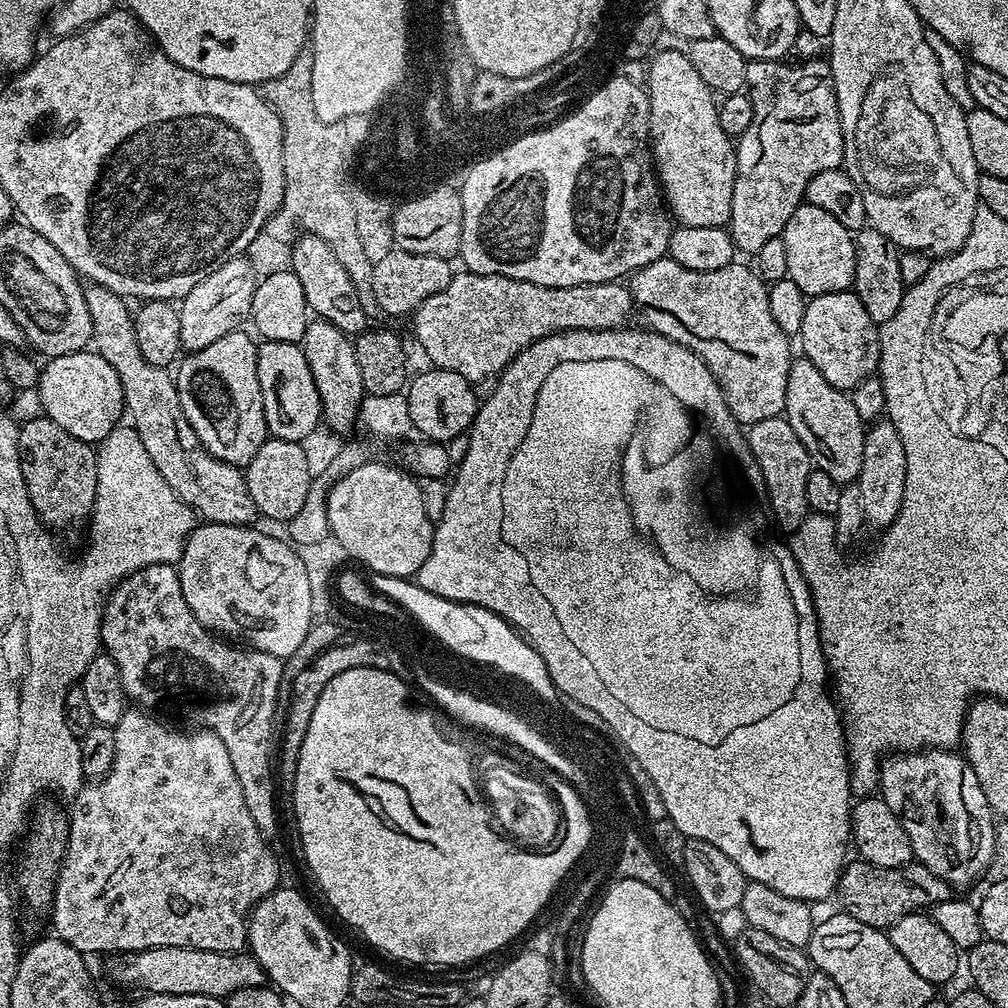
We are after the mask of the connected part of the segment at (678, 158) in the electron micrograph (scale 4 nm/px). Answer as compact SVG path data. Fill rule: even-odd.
M668 48L665 52L660 52L657 56L656 54L657 52L647 61L649 64L646 91L650 102L652 158L666 207L677 225L725 227L732 218L736 144L733 137L728 136L726 130L722 130L717 97L712 88L702 82L698 70L694 70L694 62L690 62L687 51L675 52L674 49Z

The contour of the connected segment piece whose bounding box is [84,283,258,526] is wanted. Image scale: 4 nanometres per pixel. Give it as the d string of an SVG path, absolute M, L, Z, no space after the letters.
M94 283L85 287L84 297L92 323L91 347L106 358L110 366L114 366L122 382L127 419L136 429L138 438L142 438L142 446L146 446L150 462L158 466L158 474L166 478L170 490L174 490L174 494L178 494L178 498L186 502L201 521L255 525L258 513L244 481L244 472L207 452L182 410L175 375L168 368L159 368L142 358L132 325L134 312L131 307L128 309L129 301L114 290Z

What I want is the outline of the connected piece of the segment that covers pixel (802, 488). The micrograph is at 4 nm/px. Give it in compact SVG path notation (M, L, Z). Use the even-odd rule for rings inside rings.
M783 415L765 418L749 425L746 439L753 459L761 470L766 487L767 503L775 523L777 520L786 530L785 533L796 532L811 511L807 484L814 465L808 451Z

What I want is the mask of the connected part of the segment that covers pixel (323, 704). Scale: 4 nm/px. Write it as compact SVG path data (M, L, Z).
M355 668L354 670L346 670L346 674L338 674L338 678L334 678L326 685L326 690L322 690L322 698L318 698L318 706L314 706L314 715L310 718L310 727L306 729L306 739L302 741L302 750L298 754L298 766L296 767L296 777L294 778L294 790L291 798L294 802L294 814L296 815L295 835L300 835L300 848L304 851L304 860L308 863L308 868L312 871L312 876L316 879L318 887L324 891L324 896L328 899L328 904L349 924L352 928L357 928L370 943L376 948L381 948L388 956L397 956L400 960L409 960L412 964L468 964L471 960L480 960L483 956L488 956L491 952L496 952L499 948L504 948L511 942L515 936L520 936L532 924L532 919L539 914L544 908L544 903L552 896L552 891L559 886L564 880L564 875L575 866L581 863L583 850L585 845L594 836L591 826L591 818L588 815L588 807L584 801L580 799L579 792L572 790L567 793L567 801L564 808L568 809L568 832L567 839L563 840L559 851L554 851L550 856L520 856L520 852L508 852L508 848L504 848L504 844L500 844L500 840L496 840L496 836L492 836L492 832L488 832L488 819L484 816L484 804L481 803L479 796L476 796L476 788L472 788L472 780L468 773L468 761L464 759L464 752L453 747L453 743L444 741L438 734L438 728L432 728L432 718L425 715L419 715L408 708L405 708L406 702L410 695L410 689L399 680L388 668Z

